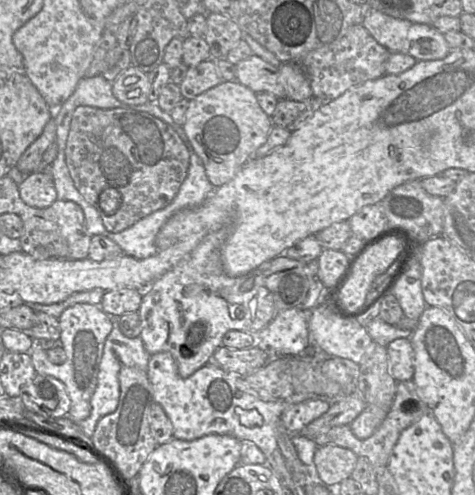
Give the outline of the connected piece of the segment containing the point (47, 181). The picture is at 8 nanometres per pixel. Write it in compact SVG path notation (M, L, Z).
M32 172L19 184L21 199L29 206L44 208L57 199L57 191L52 177L43 172Z

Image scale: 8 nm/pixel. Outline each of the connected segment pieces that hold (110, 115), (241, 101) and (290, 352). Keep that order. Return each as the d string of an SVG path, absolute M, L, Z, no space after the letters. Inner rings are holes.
M80 106L75 109L72 115L72 121L70 124L70 130L66 142L65 148L65 161L68 167L71 178L74 182L75 187L78 189L80 194L84 197L84 199L95 208L98 209L103 225L105 228L112 233L121 232L128 227L135 224L140 219L149 215L150 213L162 209L167 206L176 196L181 184L187 176L189 163L190 163L190 154L189 151L178 135L178 133L167 123L163 122L161 119L150 115L145 112L137 112L133 110L125 110L120 108L115 109L100 109L91 106ZM107 187L116 188L121 194L121 205L119 208L112 214L106 214L101 211L98 207L98 197L101 191L103 191Z
M234 80L223 81L190 100L183 129L215 188L236 176L253 153L267 141L273 126L271 117L261 109L256 93Z
M301 308L282 310L275 314L272 321L257 333L257 346L268 351L271 357L300 356L310 346L308 313Z

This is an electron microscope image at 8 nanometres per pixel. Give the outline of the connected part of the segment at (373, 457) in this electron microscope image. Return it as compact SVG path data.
M413 380L401 381L396 385L395 397L385 419L369 438L359 439L353 434L349 425L342 425L331 428L326 433L316 436L313 440L318 447L324 445L337 445L350 449L358 457L366 458L376 475L376 471L379 467L387 467L389 457L401 432L417 422L426 412L430 411L427 405L418 396Z

